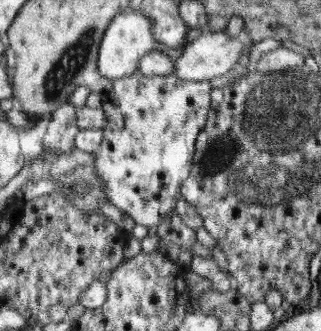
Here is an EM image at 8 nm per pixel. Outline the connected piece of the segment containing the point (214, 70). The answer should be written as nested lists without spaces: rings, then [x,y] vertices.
[[[207,30],[197,40],[192,40],[188,45],[184,46],[182,56],[174,63],[174,75],[178,76],[178,78],[194,80],[200,84],[208,82],[212,78],[226,74],[243,56],[244,49],[251,50],[252,45],[254,43],[246,38],[243,41],[240,41],[238,37],[230,39],[225,31],[216,32],[212,36],[211,32]]]

